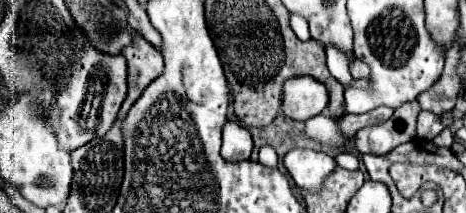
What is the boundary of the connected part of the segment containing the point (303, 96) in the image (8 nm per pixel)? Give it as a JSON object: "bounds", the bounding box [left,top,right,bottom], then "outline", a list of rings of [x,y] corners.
{"bounds":[283,78,329,120],"outline":[[[291,78],[283,86],[283,114],[293,120],[309,120],[321,114],[329,104],[327,88],[315,78]]]}

